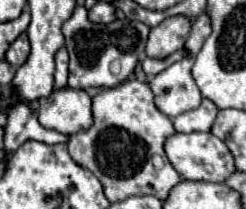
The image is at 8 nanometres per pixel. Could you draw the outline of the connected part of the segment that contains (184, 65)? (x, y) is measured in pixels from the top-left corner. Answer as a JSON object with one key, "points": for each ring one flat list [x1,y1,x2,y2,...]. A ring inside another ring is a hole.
{"points":[[184,57,148,81,154,91,156,107,164,115,176,117,200,105,202,93,198,91,198,85,194,83,194,77,190,73,192,65,194,59]]}

